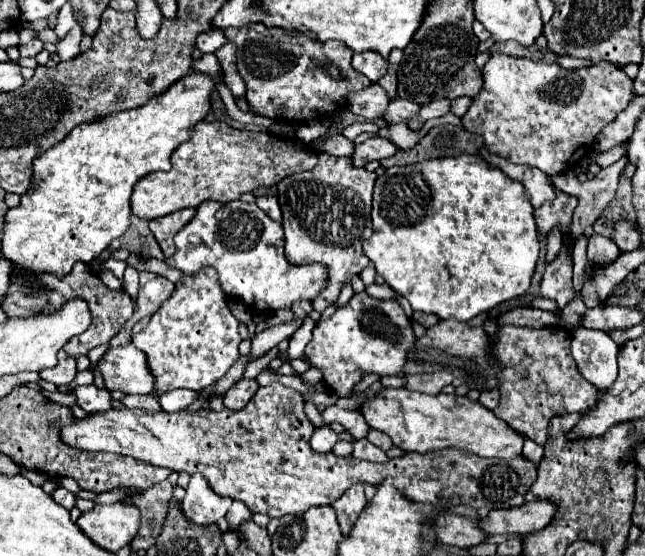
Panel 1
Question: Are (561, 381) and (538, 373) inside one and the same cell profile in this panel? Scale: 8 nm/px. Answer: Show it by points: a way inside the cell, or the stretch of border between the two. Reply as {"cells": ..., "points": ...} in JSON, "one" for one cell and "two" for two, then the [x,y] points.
{"cells":"one","points":[[550,377]]}

